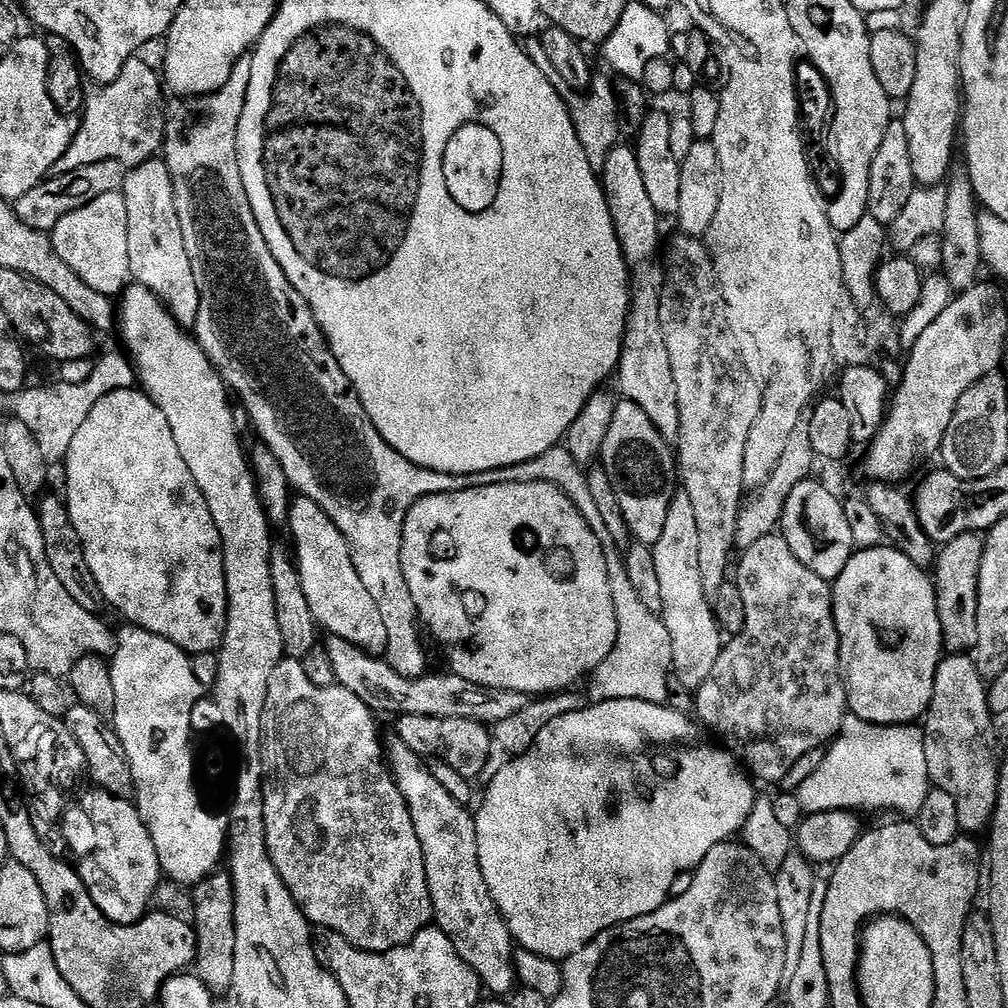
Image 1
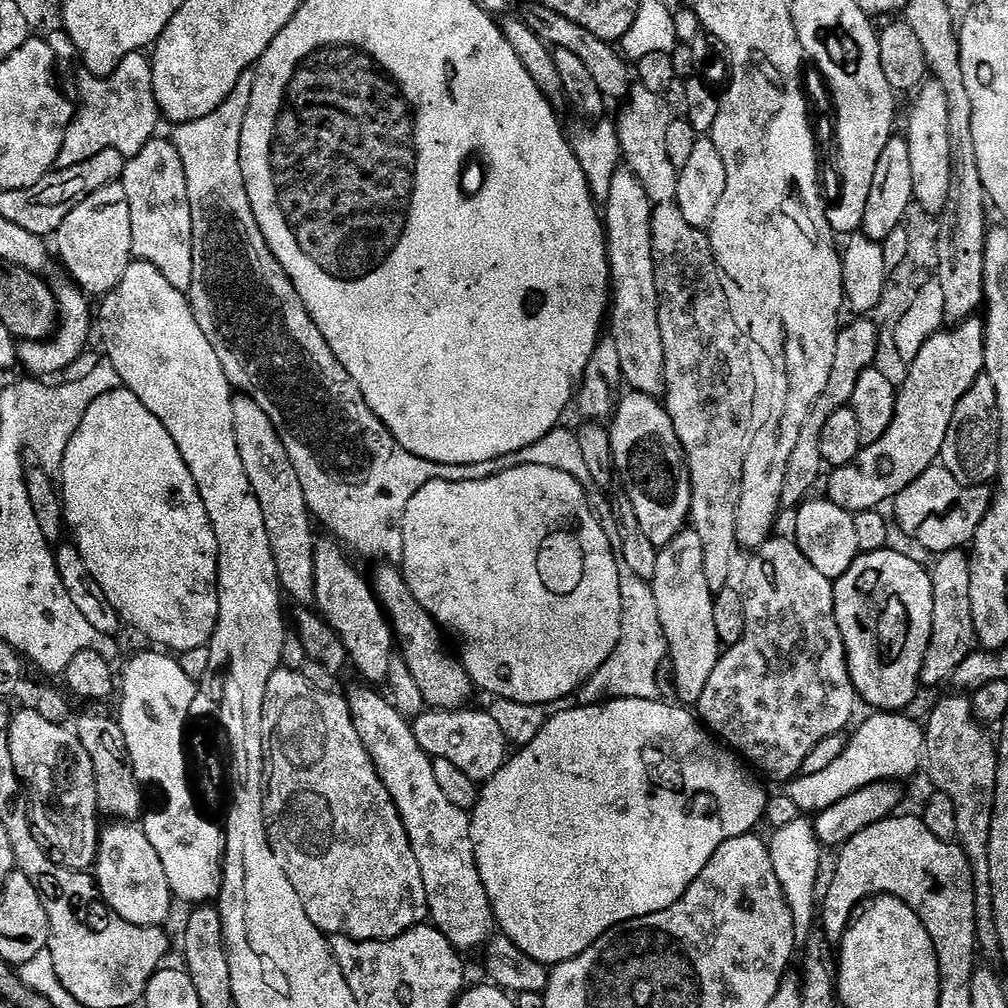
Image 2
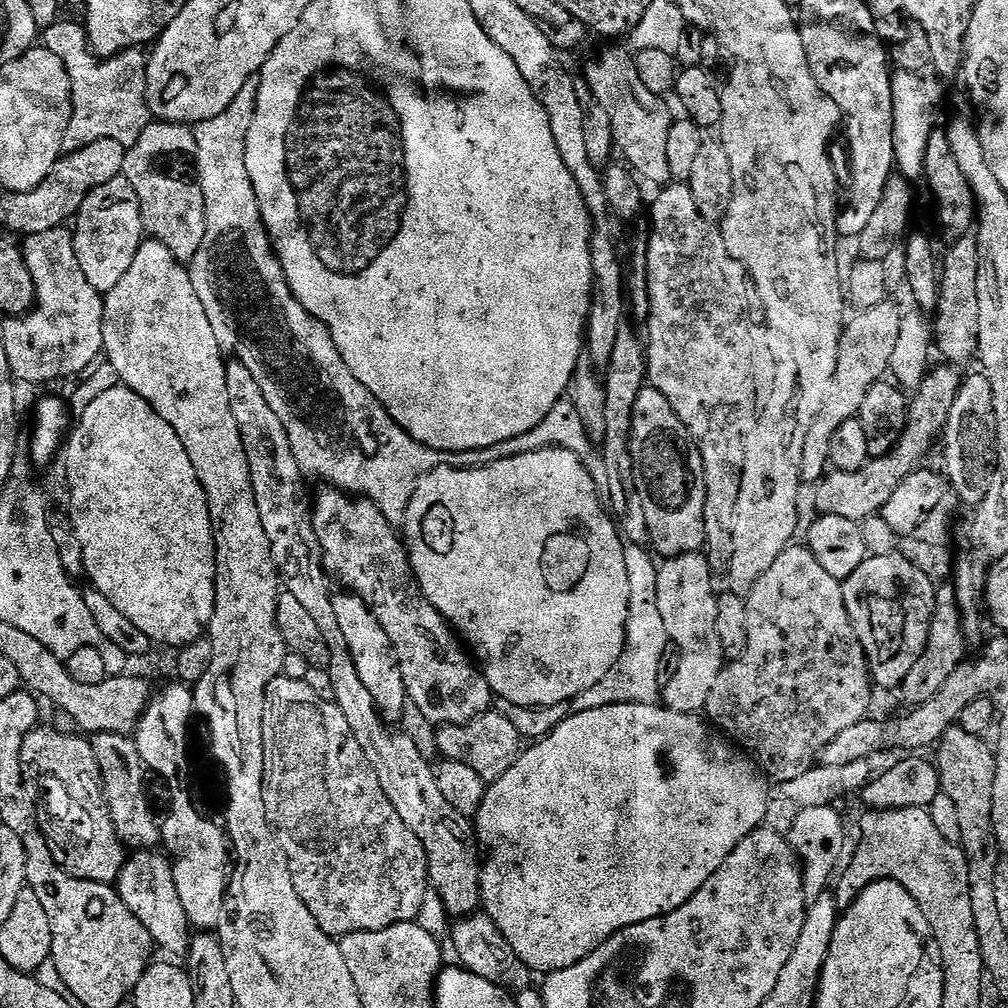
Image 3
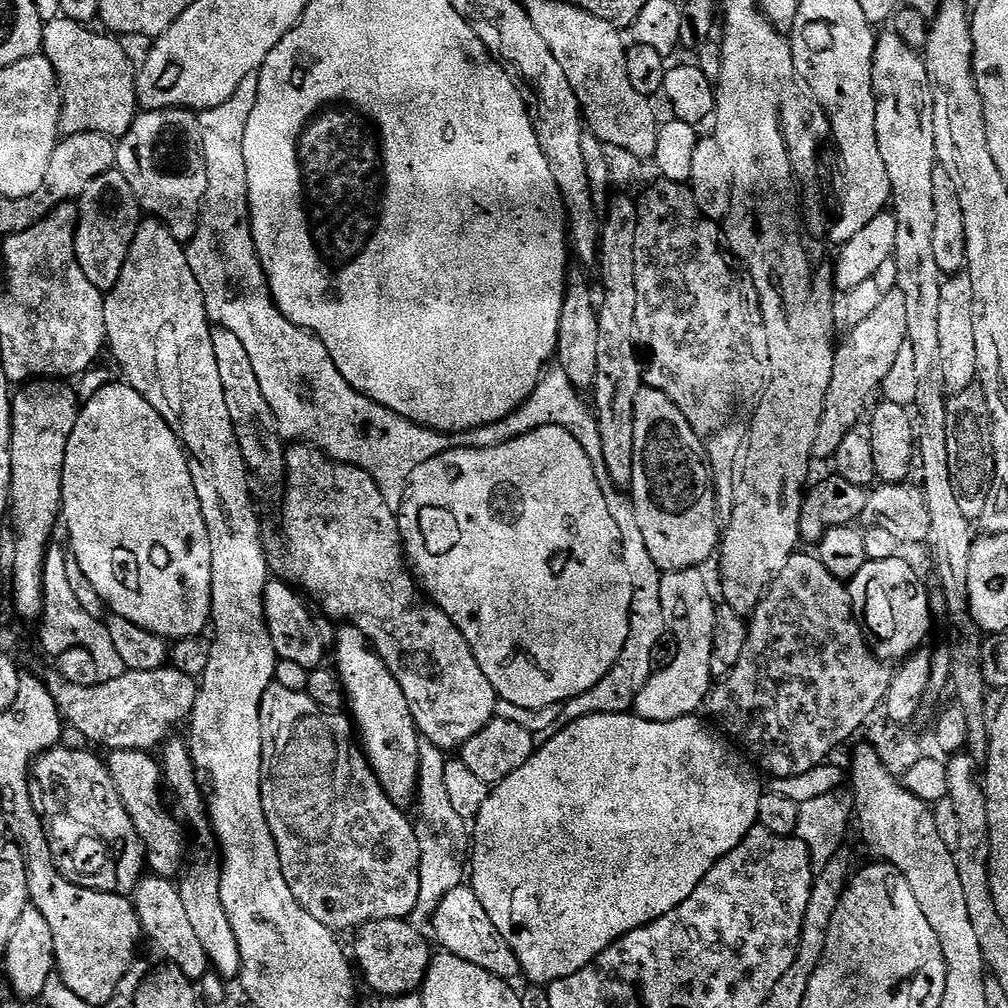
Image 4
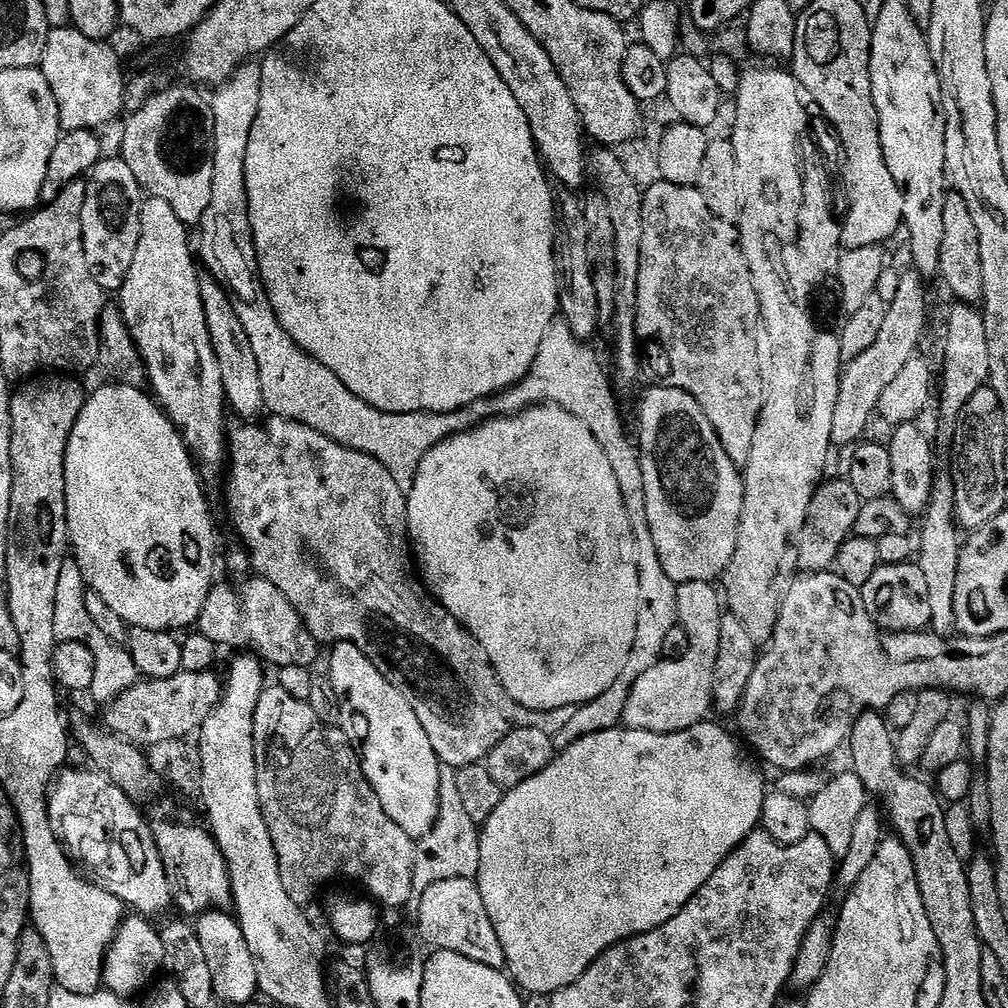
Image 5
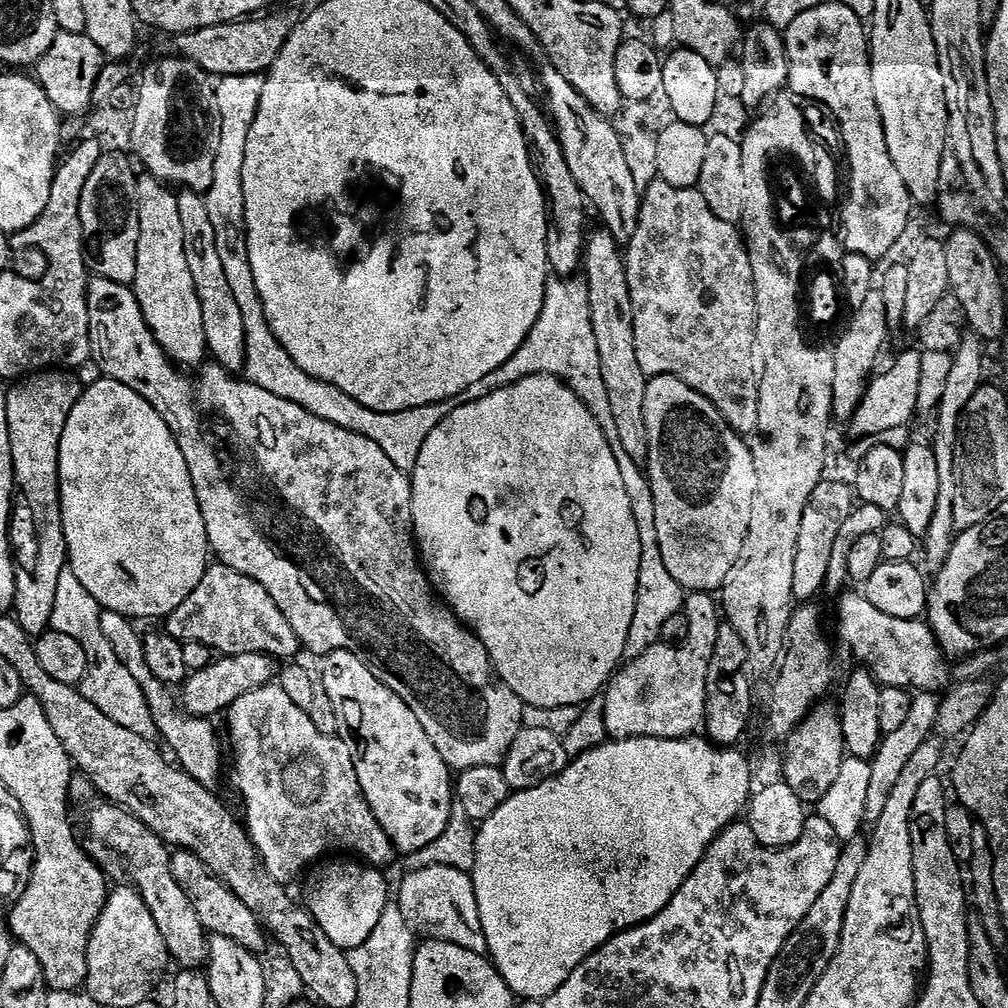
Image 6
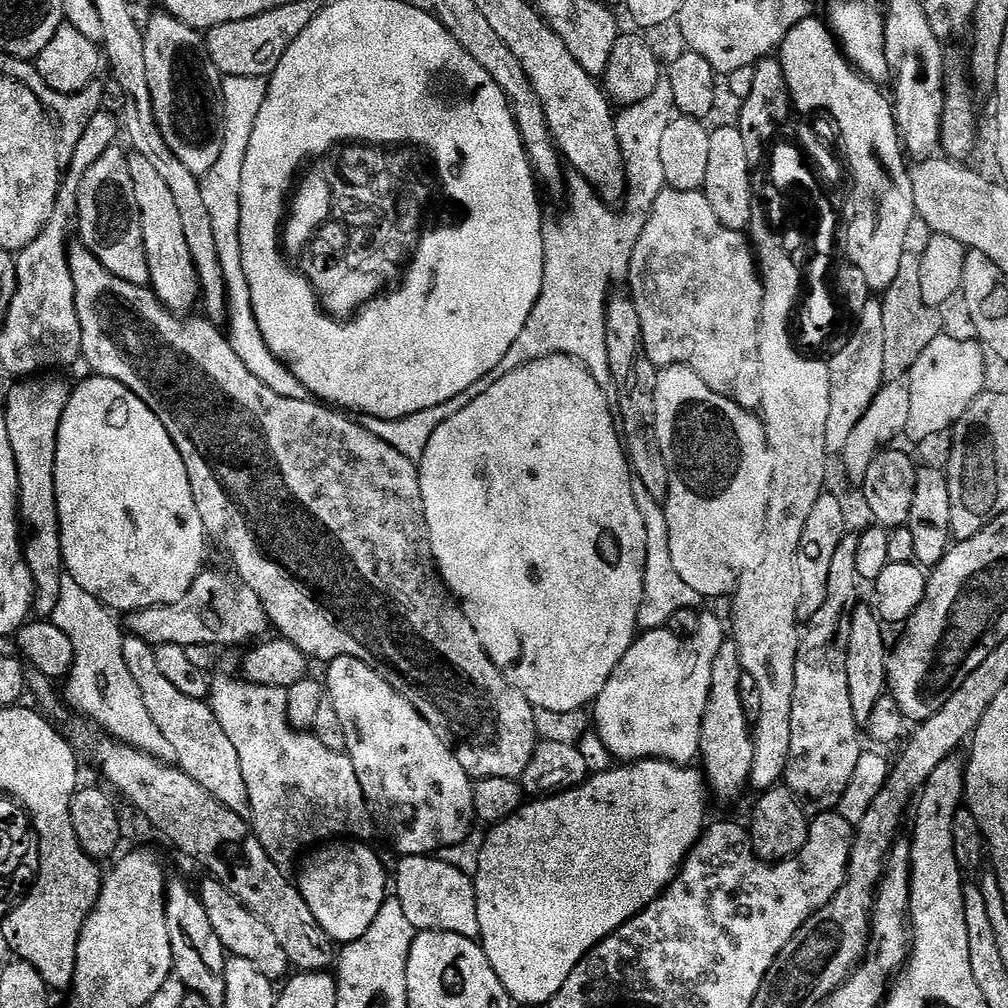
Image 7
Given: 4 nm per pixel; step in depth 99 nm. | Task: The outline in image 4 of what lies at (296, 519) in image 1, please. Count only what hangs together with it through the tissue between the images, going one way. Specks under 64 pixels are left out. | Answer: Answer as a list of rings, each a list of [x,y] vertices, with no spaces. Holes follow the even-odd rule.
[[[353,626],[341,627],[336,636],[335,669],[344,681],[350,716],[358,729],[358,740],[368,757],[368,765],[374,770],[380,785],[396,804],[413,803],[422,780],[420,745],[422,737],[416,730],[412,712],[408,709],[406,694],[386,666],[386,662],[373,651],[362,630]]]

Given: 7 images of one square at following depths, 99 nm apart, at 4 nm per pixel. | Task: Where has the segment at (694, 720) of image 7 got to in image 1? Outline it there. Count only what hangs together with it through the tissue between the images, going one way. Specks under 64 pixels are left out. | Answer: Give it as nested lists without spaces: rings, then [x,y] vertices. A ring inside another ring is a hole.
[[[680,490],[675,493],[668,507],[666,514],[666,522],[662,526],[662,538],[658,538],[658,542],[652,548],[652,557],[654,558],[654,567],[658,569],[658,582],[662,589],[662,619],[666,630],[670,630],[670,642],[672,643],[672,671],[675,679],[680,679],[680,684],[689,690],[695,690],[702,686],[702,682],[706,682],[706,678],[710,678],[710,670],[714,670],[714,662],[718,662],[718,654],[722,647],[722,633],[720,625],[716,622],[716,615],[712,612],[710,598],[702,590],[702,574],[698,571],[698,518],[694,518],[694,505],[690,502],[690,498]]]

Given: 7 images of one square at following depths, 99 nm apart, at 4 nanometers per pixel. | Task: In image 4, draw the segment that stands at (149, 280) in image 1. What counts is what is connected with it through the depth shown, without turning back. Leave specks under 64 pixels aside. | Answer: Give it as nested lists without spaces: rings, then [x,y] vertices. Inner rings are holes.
[[[141,111],[128,133],[119,137],[116,146],[116,168],[126,178],[126,182],[130,182],[130,190],[134,190],[136,201],[139,202],[141,209],[149,217],[167,225],[168,229],[182,242],[190,242],[196,236],[207,188],[204,187],[204,180],[164,180],[164,176],[156,176],[156,172],[152,172],[152,140],[156,140],[156,132],[164,128],[164,120],[168,120],[168,116],[152,116],[149,112]]]

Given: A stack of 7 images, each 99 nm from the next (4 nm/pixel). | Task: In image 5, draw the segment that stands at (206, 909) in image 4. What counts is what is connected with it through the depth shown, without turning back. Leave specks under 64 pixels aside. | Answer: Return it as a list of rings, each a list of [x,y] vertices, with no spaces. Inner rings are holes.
[[[213,910],[199,917],[194,927],[198,942],[202,942],[202,950],[206,954],[206,963],[210,965],[210,974],[214,977],[216,1000],[225,1000],[228,1004],[250,1003],[258,996],[260,969],[256,967],[250,946],[246,946],[246,934],[242,934],[239,920],[227,911]]]

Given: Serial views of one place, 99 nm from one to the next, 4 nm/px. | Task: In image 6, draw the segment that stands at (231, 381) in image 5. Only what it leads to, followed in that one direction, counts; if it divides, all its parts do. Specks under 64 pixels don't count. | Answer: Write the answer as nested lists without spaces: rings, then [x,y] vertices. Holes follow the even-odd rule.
[[[191,190],[181,191],[178,195],[178,214],[186,242],[186,263],[190,265],[190,275],[194,277],[198,302],[202,302],[202,326],[206,326],[208,352],[211,359],[223,366],[227,372],[243,373],[248,349],[246,326],[242,322],[238,298],[234,298],[234,290],[230,290],[230,281],[222,267],[222,258],[218,254],[218,238],[214,234],[214,225],[210,223],[210,210],[206,210],[204,196]]]

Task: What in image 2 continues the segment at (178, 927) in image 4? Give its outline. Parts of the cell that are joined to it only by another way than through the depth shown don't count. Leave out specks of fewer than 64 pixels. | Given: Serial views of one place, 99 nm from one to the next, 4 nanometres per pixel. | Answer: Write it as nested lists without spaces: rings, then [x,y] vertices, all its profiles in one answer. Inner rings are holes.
[[[112,822],[100,833],[100,844],[96,848],[94,865],[96,887],[100,889],[100,899],[126,922],[143,928],[159,928],[167,925],[172,912],[174,897],[170,882],[166,882],[166,870],[162,858],[150,846],[143,827],[132,822]]]

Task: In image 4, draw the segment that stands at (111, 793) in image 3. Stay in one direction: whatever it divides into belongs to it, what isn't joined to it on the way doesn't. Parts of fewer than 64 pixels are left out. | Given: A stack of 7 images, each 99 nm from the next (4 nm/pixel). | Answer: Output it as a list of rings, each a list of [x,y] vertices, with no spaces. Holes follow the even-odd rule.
[[[112,750],[107,753],[106,763],[110,778],[118,790],[118,798],[122,798],[122,806],[126,806],[126,814],[130,814],[130,822],[134,822],[134,830],[138,830],[138,838],[142,838],[144,843],[147,867],[155,875],[175,881],[186,864],[184,832],[180,829],[181,821],[176,821],[164,809],[164,800],[160,797],[162,764],[152,756],[155,755],[151,751]]]

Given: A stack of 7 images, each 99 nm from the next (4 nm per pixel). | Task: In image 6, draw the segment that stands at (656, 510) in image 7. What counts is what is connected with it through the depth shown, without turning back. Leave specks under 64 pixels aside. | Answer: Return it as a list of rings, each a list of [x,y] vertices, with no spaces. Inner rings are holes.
[[[619,442],[613,443],[612,449],[618,458],[618,466],[622,470],[622,482],[626,485],[626,494],[630,494],[630,506],[634,510],[634,522],[640,524],[642,538],[642,566],[638,570],[638,598],[634,606],[634,622],[630,622],[630,638],[626,638],[625,657],[637,660],[646,650],[661,643],[662,626],[667,620],[674,618],[686,604],[686,590],[678,582],[674,582],[670,570],[666,570],[666,562],[662,562],[662,550],[658,546],[658,518],[654,516],[654,490],[648,481],[647,471],[634,463],[630,454],[622,450]]]

